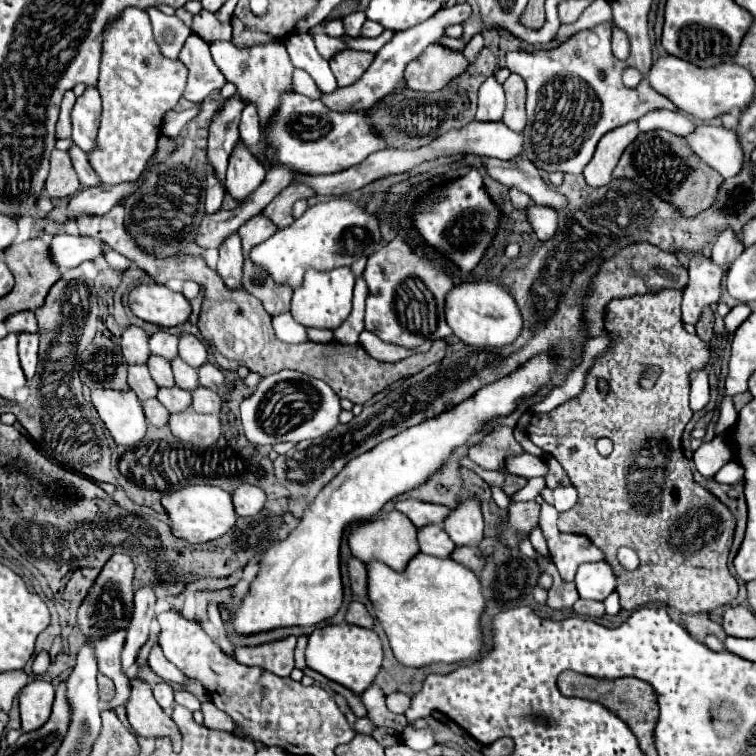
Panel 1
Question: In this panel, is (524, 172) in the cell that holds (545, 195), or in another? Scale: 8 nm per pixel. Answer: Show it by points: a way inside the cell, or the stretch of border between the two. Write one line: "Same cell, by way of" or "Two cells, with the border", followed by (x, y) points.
Same cell, by way of (536, 184)

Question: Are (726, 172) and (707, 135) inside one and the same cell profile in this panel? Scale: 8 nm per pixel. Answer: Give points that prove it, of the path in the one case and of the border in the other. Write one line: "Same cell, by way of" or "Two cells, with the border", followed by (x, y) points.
Same cell, by way of (717, 149)

